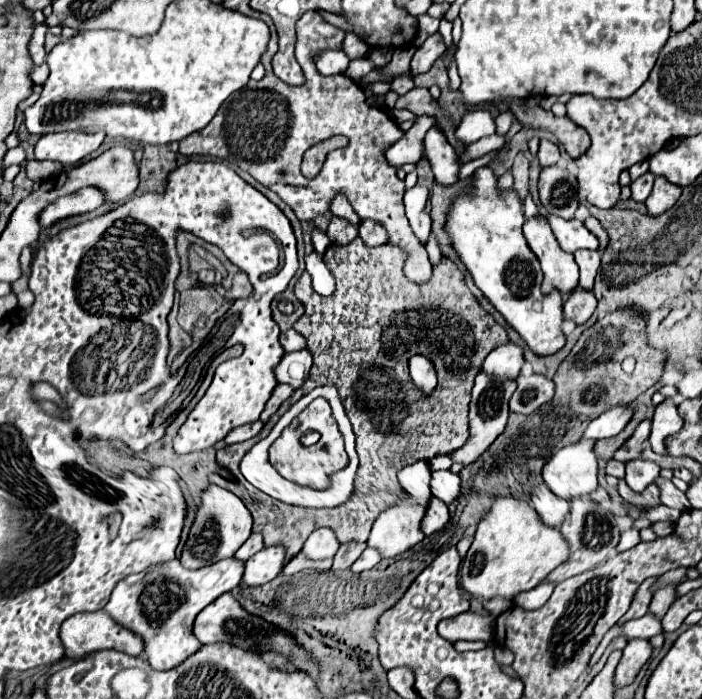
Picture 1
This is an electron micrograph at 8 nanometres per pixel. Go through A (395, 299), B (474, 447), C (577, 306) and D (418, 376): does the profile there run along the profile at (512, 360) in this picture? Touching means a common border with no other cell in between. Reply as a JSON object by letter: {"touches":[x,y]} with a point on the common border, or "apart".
{"A":{"touches":[489,352]},"B":{"touches":[498,376]},"C":"apart","D":"apart"}

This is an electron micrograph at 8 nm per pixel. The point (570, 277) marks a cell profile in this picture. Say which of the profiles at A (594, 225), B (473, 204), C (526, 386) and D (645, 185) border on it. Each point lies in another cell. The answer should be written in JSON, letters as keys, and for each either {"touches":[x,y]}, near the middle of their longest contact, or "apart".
{"A":"apart","B":{"touches":[539,266]},"C":"apart","D":"apart"}

